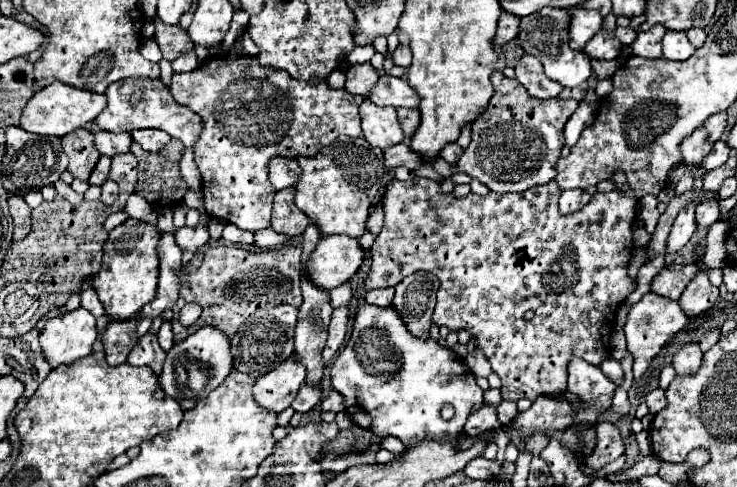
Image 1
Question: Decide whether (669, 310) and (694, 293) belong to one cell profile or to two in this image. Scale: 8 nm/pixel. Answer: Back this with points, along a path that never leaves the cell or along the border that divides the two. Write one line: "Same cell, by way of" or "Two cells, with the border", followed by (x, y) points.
Two cells, with the border (678, 300), (678, 303), (680, 304), (682, 311), (690, 319)

